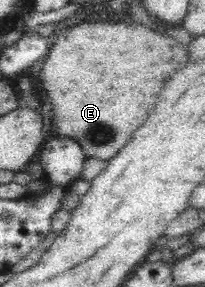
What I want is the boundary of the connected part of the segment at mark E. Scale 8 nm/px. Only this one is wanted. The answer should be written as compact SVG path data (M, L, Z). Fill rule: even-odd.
M81 22L73 28L64 28L63 23L55 23L53 36L57 36L57 40L53 41L51 52L41 68L43 88L55 110L55 116L51 116L55 122L55 134L79 142L87 159L109 161L145 122L163 84L181 64L189 60L189 52L175 38L151 30L143 24Z

